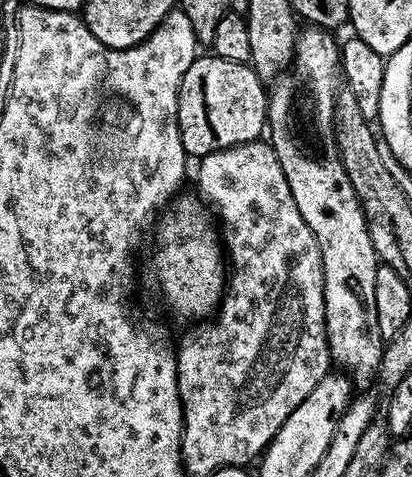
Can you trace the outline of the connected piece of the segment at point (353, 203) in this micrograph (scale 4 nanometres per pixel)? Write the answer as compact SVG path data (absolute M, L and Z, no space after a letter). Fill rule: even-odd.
M315 25L309 26L307 29L299 32L296 40L296 54L292 57L292 62L287 71L283 72L271 84L270 98L268 101L268 121L266 124L267 130L272 131L270 142L278 161L282 165L282 173L286 173L286 185L290 185L290 193L294 197L294 205L298 205L298 213L302 213L302 221L306 221L306 225L316 234L316 240L320 246L320 256L322 257L322 269L324 270L324 332L328 334L328 354L331 362L336 363L337 368L343 369L350 376L353 384L360 389L368 389L368 387L377 378L380 369L380 352L382 350L382 340L378 333L378 313L374 313L374 277L378 260L376 258L376 250L370 241L370 233L368 226L364 220L364 211L360 207L358 197L354 193L354 185L350 183L350 177L344 168L344 162L340 156L340 150L336 144L336 92L338 90L338 72L340 71L340 47L338 43L332 40L333 32L328 29L321 29Z

